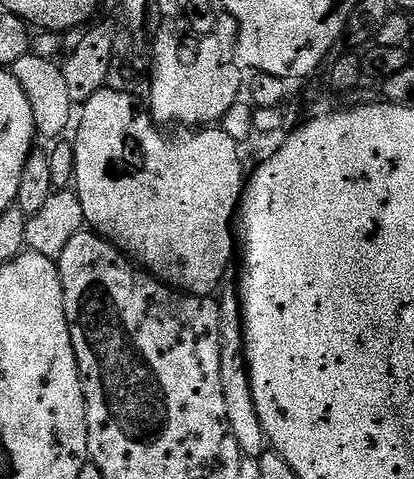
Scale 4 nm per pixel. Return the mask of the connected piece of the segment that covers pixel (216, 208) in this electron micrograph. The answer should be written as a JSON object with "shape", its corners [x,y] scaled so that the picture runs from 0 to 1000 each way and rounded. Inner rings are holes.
{"shape":[[[249,182],[222,198],[196,221],[198,255],[188,261],[188,288],[176,288],[181,311],[181,357],[176,392],[184,397],[198,434],[198,459],[225,484],[254,495],[268,511],[302,524],[336,555],[350,557],[386,587],[403,595],[471,620],[502,620],[517,601],[546,578],[546,559],[556,543],[570,537],[570,447],[580,436],[580,422],[589,401],[589,359],[582,328],[575,322],[577,296],[556,288],[534,265],[488,265],[476,273],[430,273],[423,286],[399,286],[389,278],[384,255],[374,253],[360,225],[331,200],[302,184],[266,186]]]}

